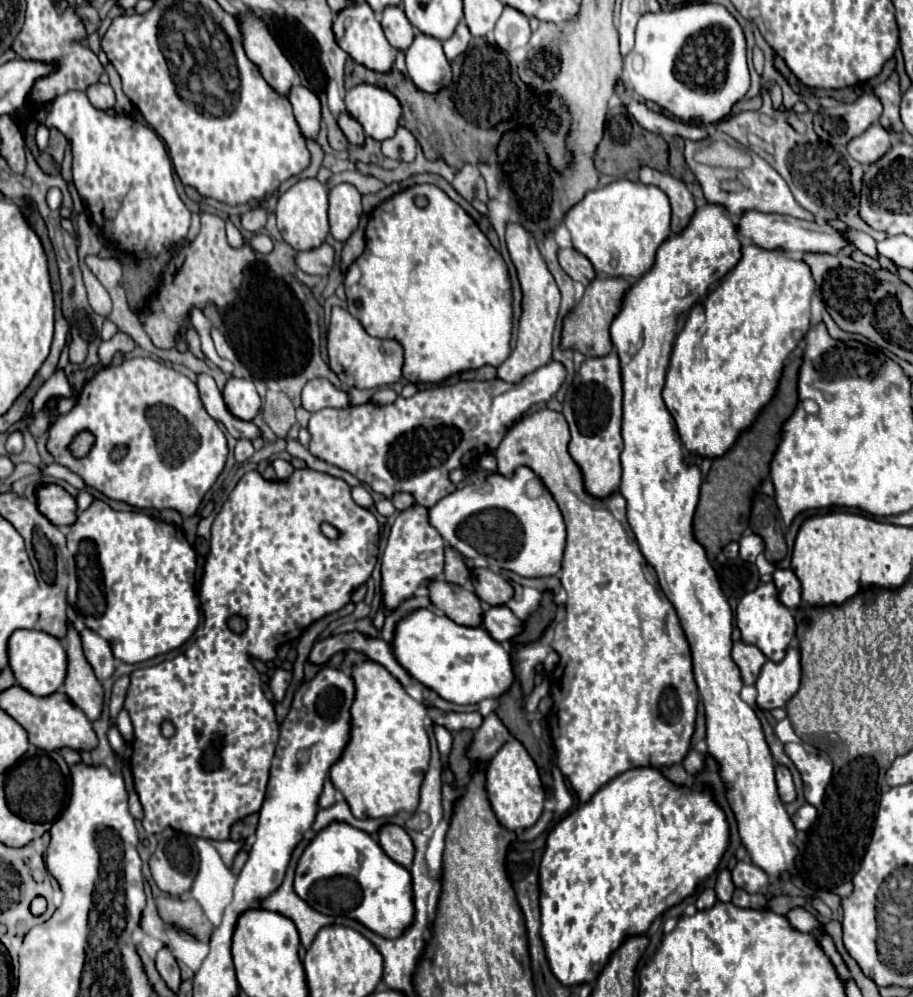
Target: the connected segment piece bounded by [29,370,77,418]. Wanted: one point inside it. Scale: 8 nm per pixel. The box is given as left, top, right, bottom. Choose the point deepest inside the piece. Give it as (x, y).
(57, 386)

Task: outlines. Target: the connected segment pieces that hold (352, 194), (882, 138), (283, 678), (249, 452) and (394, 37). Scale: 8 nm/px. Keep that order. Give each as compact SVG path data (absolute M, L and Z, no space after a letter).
M337 184L329 190L329 224L335 240L345 242L359 226L361 194L351 184Z
M879 122L871 124L861 136L855 136L847 144L849 154L863 166L869 166L875 160L879 160L889 148L891 148L891 136Z
M276 668L269 682L269 688L273 694L275 703L280 703L286 694L291 683L292 671L286 671L283 668Z
M237 440L237 446L235 446L235 460L241 464L245 460L249 460L253 456L253 444L251 440Z
M387 6L383 10L381 26L383 26L383 32L385 32L389 44L397 50L407 50L415 38L413 26L409 24L405 12L399 6Z

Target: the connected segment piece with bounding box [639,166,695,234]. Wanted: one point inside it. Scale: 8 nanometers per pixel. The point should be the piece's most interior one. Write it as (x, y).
(682, 206)

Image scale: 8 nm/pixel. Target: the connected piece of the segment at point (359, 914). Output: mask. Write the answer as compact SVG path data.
M343 822L323 828L305 848L297 872L295 892L317 912L353 918L385 938L397 938L413 922L411 872L393 862L371 834Z

